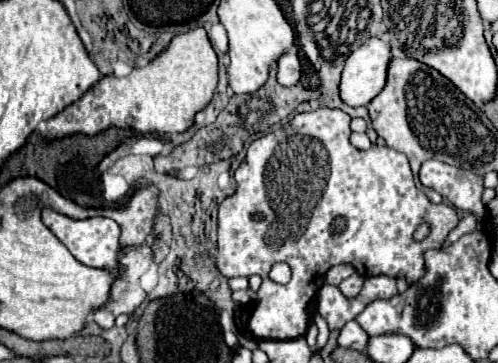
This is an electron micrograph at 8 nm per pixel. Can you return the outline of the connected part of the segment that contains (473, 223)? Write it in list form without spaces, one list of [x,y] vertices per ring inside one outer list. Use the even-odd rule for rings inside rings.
[[[472,215],[462,217],[460,223],[458,223],[458,227],[450,231],[450,235],[448,235],[448,239],[446,239],[446,243],[444,243],[443,247],[448,247],[448,243],[454,243],[456,239],[460,239],[460,237],[466,235],[466,233],[472,233],[474,229],[478,229],[478,221],[476,221],[476,217],[472,217]]]

